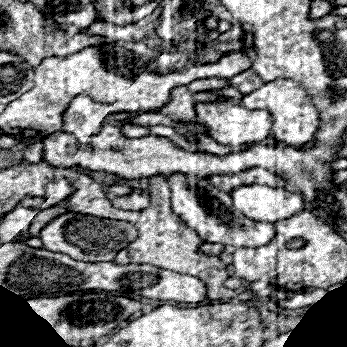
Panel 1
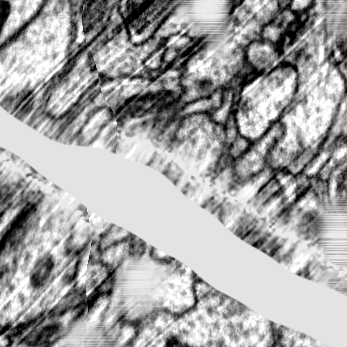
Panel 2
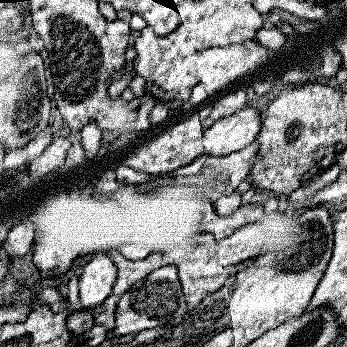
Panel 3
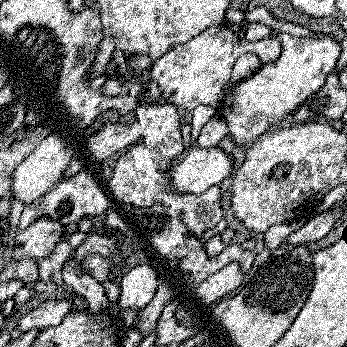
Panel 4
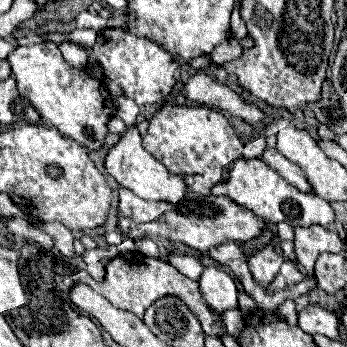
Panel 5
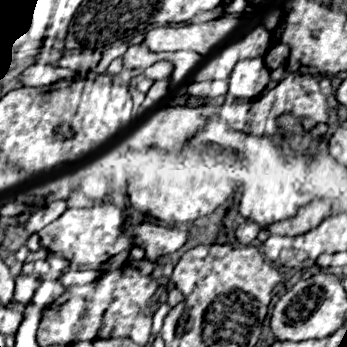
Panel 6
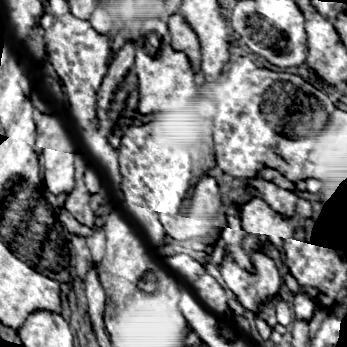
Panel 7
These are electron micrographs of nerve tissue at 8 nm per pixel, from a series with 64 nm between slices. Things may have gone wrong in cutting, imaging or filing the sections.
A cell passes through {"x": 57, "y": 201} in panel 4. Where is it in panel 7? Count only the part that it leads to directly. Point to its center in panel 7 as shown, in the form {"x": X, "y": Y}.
{"x": 165, "y": 86}

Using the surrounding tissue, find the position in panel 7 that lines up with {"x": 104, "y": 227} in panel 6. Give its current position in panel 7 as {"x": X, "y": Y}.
{"x": 237, "y": 260}

